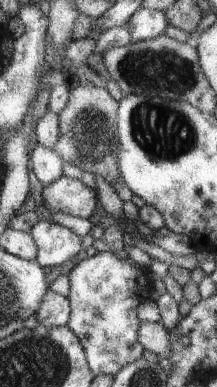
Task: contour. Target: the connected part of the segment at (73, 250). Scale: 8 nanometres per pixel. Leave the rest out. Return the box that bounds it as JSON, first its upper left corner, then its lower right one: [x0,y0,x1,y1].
[29,218,82,268]

